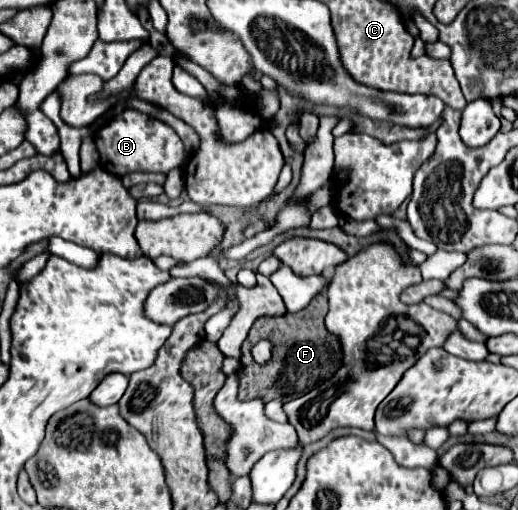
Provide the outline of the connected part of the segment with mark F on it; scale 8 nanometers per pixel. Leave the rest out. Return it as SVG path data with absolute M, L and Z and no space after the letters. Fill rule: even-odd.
M319 293L315 301L311 301L299 313L285 313L279 317L259 317L247 339L241 345L241 369L239 369L239 399L279 399L283 403L297 399L329 377L333 377L343 363L343 351L339 339L329 333L323 325L323 317L327 315L327 295ZM259 339L273 341L273 357L269 363L259 365L251 357L251 347Z

